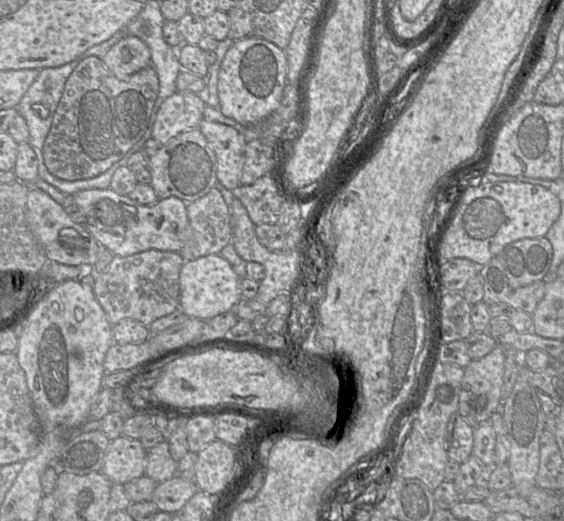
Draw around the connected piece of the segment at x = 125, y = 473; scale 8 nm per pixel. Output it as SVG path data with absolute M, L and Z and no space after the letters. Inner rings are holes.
M123 435L110 441L101 472L112 483L126 484L145 475L147 450L139 439Z

